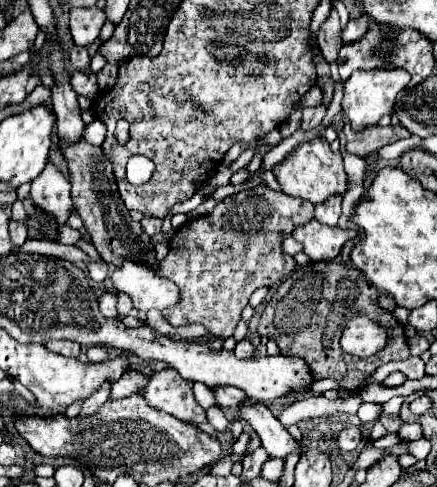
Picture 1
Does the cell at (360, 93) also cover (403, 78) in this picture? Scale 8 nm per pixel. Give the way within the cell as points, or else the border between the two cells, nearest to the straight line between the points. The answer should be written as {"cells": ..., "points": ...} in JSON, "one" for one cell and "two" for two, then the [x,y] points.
{"cells":"one","points":[[385,84]]}

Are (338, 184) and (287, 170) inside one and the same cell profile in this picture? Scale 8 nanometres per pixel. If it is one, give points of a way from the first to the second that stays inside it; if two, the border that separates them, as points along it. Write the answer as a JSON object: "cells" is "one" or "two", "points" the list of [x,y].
{"cells":"one","points":[[314,174]]}

